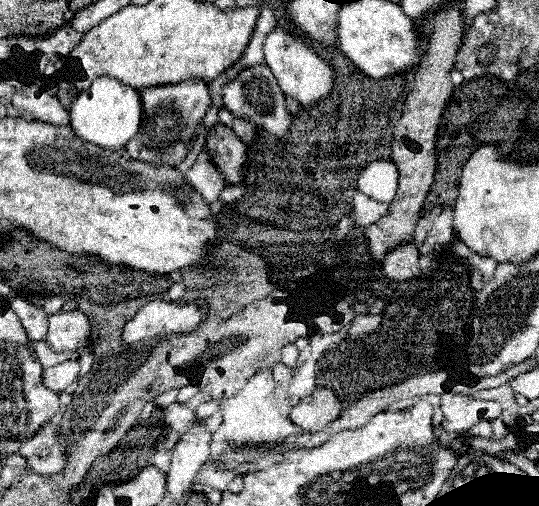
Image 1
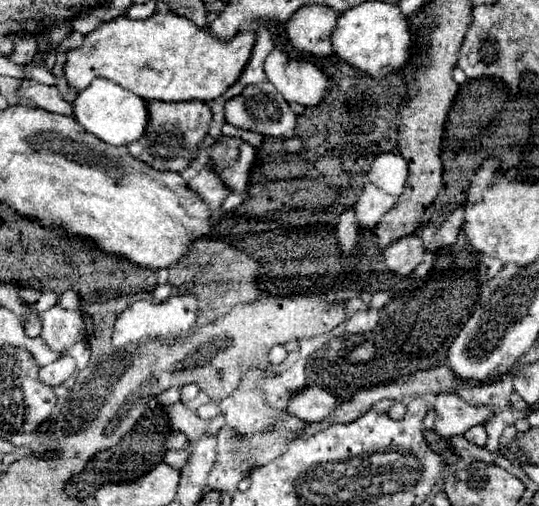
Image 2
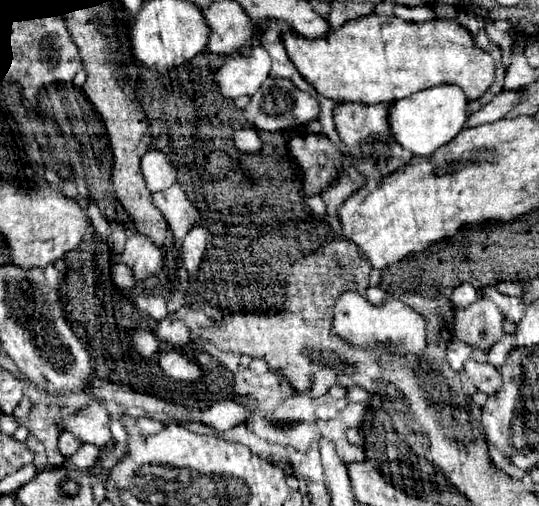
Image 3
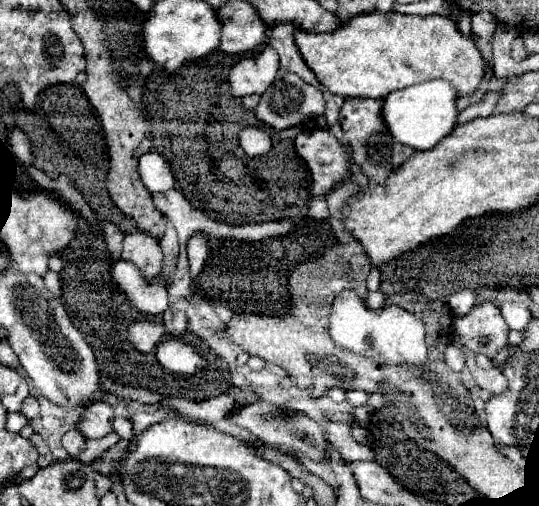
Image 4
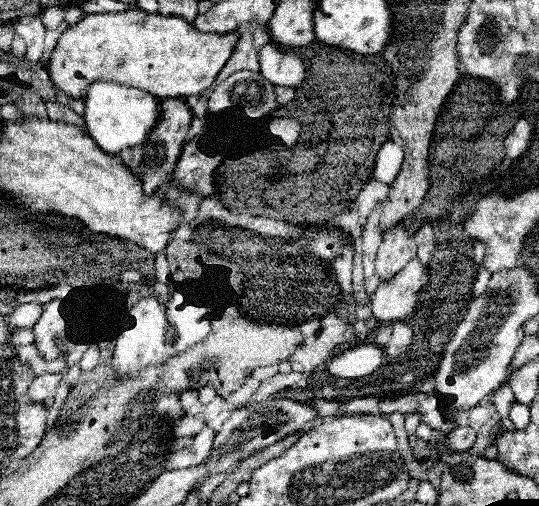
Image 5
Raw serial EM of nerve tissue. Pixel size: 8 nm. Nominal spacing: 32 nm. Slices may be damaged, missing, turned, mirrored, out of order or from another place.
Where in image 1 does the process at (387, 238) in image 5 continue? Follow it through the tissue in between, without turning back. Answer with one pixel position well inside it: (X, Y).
(402, 264)

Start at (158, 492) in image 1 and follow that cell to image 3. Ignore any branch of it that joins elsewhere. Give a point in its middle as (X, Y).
(371, 489)

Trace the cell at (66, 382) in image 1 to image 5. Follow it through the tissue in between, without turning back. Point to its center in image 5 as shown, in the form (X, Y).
(43, 388)

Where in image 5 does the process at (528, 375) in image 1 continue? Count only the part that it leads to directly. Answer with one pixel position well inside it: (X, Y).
(524, 382)

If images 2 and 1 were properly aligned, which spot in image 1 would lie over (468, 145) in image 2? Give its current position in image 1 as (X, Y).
(461, 139)

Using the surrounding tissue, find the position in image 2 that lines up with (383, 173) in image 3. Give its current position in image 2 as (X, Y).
(157, 170)

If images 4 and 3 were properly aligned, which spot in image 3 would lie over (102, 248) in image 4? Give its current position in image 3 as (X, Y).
(106, 248)

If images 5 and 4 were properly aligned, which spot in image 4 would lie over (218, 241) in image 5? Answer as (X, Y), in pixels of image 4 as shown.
(314, 248)

